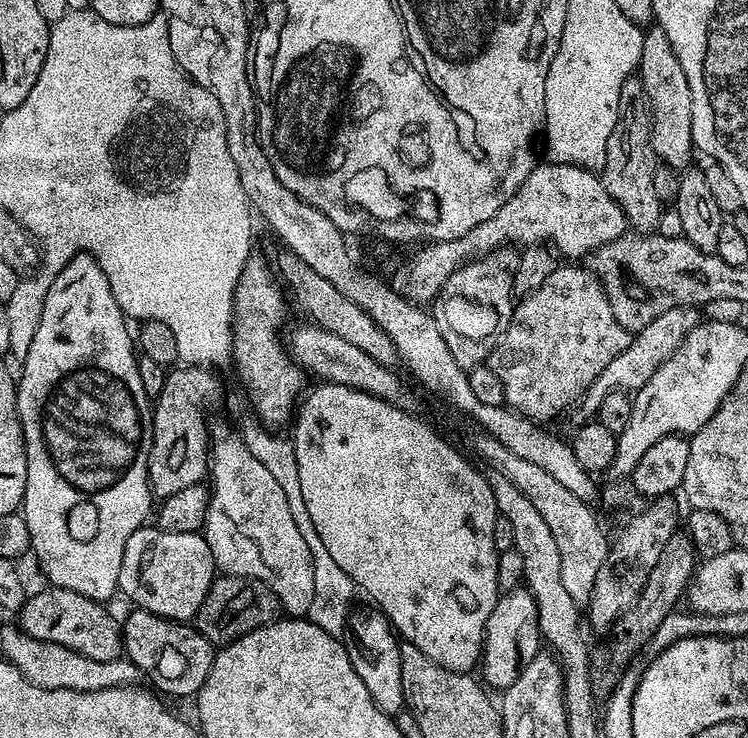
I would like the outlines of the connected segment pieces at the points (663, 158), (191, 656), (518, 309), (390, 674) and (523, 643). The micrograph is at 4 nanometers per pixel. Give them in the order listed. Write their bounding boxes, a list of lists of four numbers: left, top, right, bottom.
[[638,26,694,170],[122,607,213,697],[490,266,630,422],[346,610,404,717],[478,586,542,690]]

